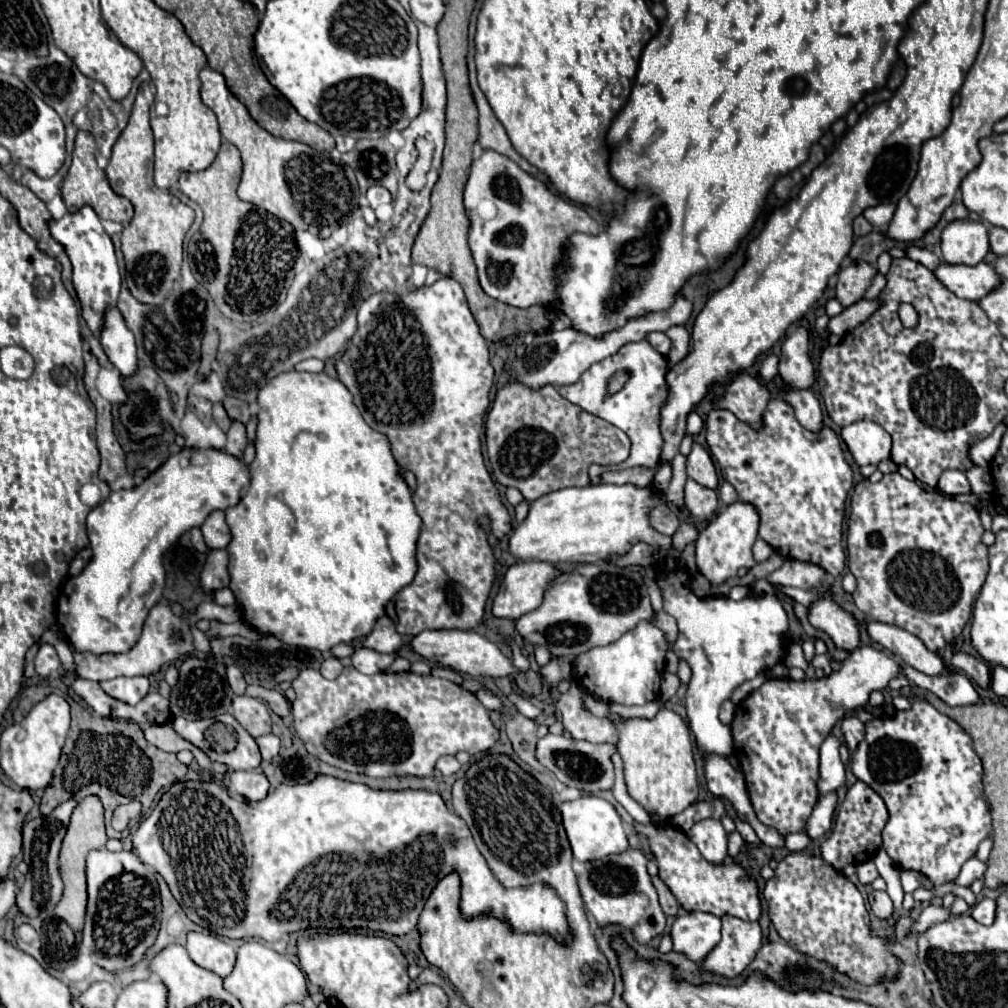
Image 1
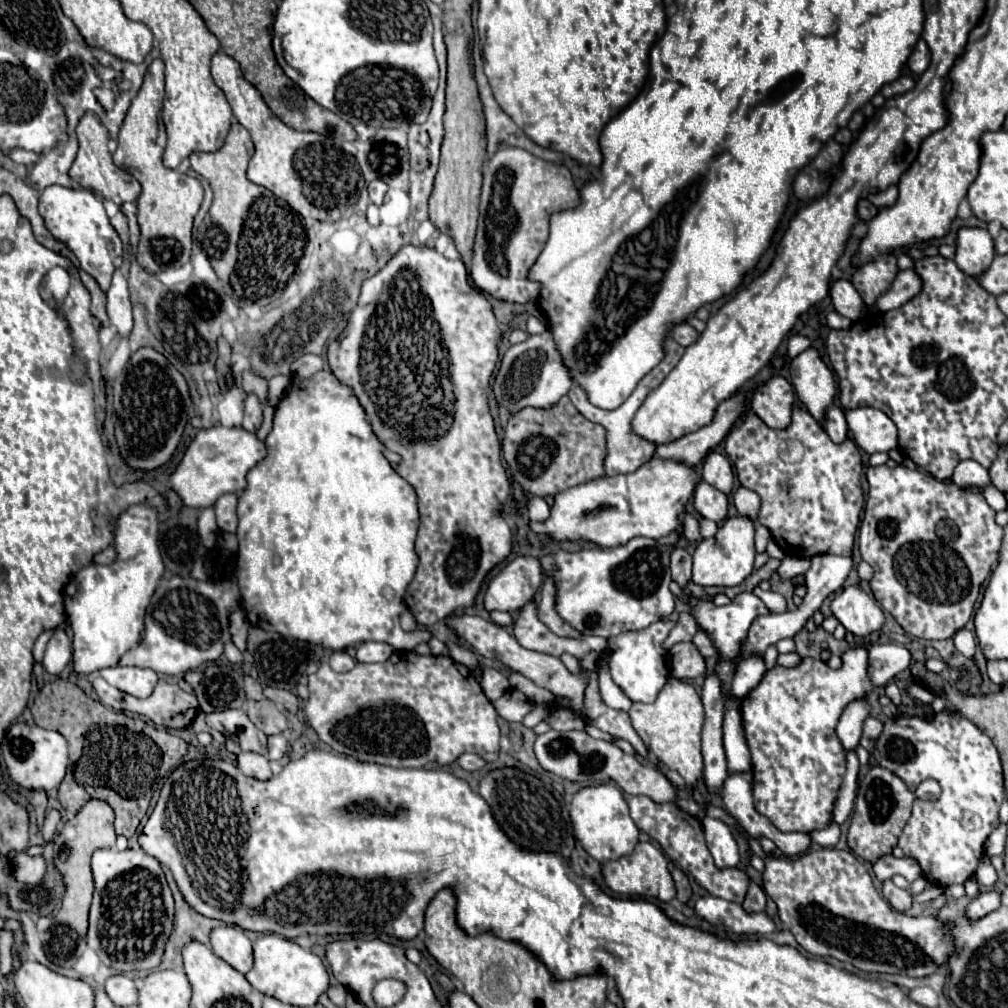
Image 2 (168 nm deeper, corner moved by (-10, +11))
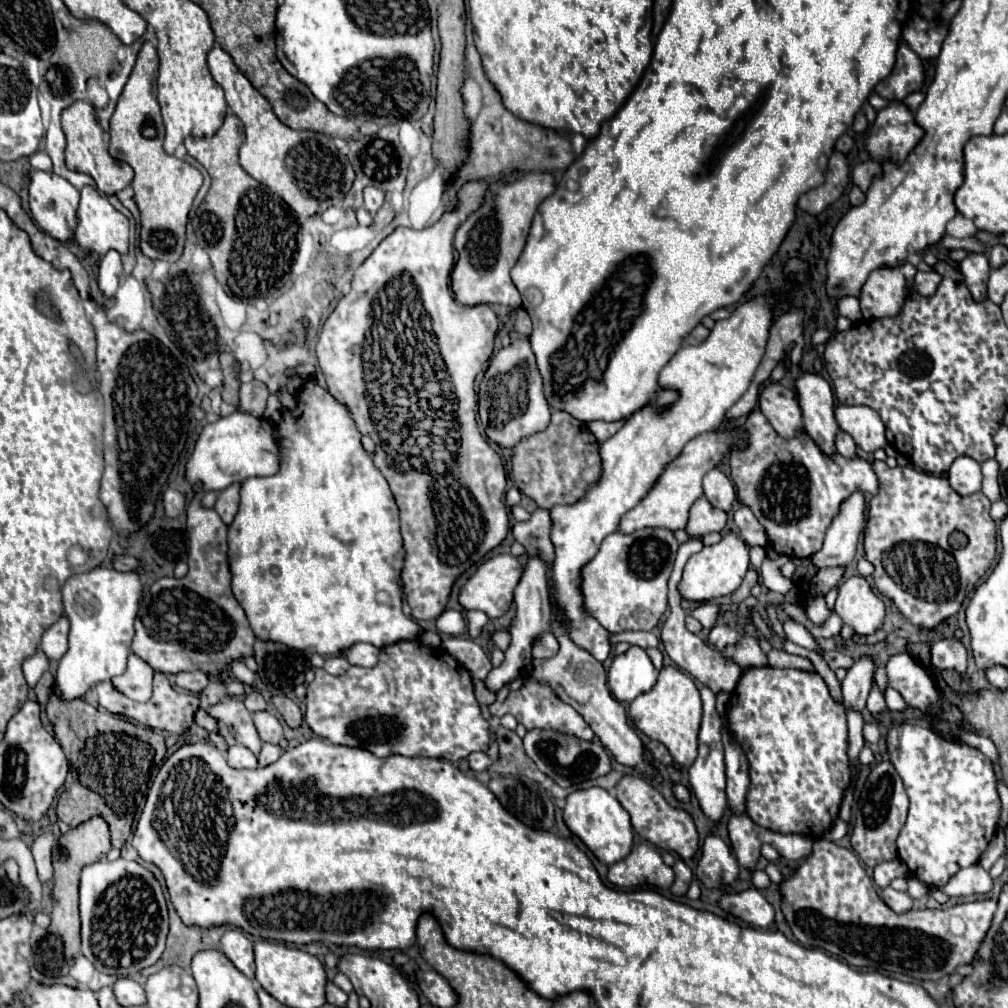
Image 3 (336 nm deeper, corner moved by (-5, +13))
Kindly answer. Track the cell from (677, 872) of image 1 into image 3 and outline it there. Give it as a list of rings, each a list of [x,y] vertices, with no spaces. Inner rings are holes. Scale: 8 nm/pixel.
[[[624,776],[616,784],[616,798],[624,806],[624,810],[630,814],[634,830],[642,838],[646,838],[650,844],[664,848],[668,852],[676,852],[684,860],[694,856],[694,852],[698,850],[698,832],[692,818],[684,810],[672,808],[652,784],[648,784],[646,780],[638,776]]]

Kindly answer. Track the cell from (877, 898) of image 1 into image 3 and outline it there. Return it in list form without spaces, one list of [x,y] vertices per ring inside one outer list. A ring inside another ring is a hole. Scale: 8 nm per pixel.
[[[888,886],[888,888],[882,890],[882,900],[886,902],[888,908],[892,908],[892,910],[898,912],[898,914],[912,910],[912,898],[910,898],[906,892],[894,890],[892,886]]]

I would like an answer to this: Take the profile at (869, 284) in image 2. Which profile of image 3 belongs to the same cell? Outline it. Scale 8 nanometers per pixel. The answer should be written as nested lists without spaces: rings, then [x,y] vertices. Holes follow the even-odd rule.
[[[904,264],[900,268],[874,270],[860,294],[860,306],[866,320],[898,316],[902,304],[912,296],[916,268]]]

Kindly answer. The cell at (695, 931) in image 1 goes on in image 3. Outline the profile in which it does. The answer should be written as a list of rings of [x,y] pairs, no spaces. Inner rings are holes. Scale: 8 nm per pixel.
[[[756,888],[738,892],[738,894],[726,892],[720,900],[720,906],[726,912],[738,916],[740,920],[744,920],[756,928],[768,928],[774,922],[774,908]]]

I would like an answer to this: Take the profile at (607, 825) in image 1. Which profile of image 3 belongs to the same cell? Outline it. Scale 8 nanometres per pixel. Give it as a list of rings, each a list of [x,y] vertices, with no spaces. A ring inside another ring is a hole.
[[[588,788],[576,790],[568,794],[564,808],[564,822],[572,834],[576,834],[604,864],[616,864],[630,854],[632,848],[632,824],[628,812],[620,806],[620,802],[610,796],[604,788]]]

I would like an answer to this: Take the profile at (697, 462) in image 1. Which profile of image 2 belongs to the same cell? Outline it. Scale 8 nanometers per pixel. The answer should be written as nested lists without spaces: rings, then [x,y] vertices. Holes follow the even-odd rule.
[[[711,450],[703,460],[703,480],[709,482],[711,486],[715,486],[717,490],[729,494],[733,488],[731,462],[723,454]]]

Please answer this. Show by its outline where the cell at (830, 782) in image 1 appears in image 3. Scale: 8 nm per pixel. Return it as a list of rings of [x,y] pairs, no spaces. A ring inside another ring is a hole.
[[[860,656],[850,668],[842,682],[842,694],[844,694],[844,706],[854,710],[864,710],[868,692],[872,688],[874,680],[874,660],[870,656]]]

